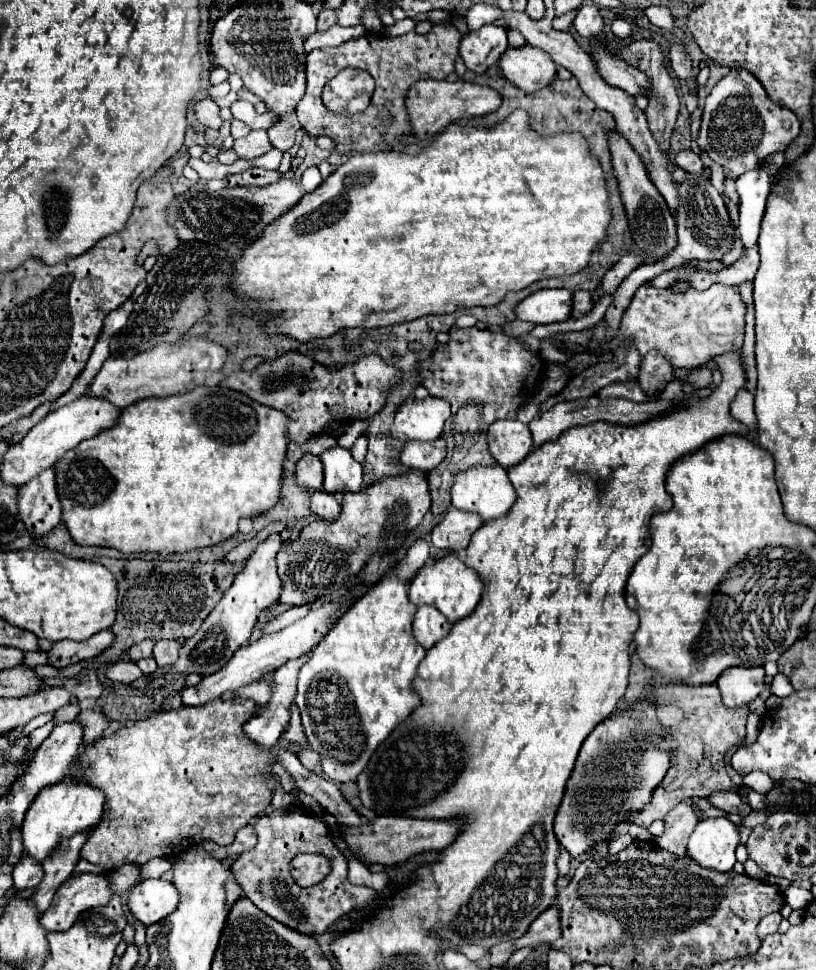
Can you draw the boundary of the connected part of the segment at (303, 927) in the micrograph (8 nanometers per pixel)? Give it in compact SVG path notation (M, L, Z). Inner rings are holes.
M303 806L277 808L273 814L267 816L267 820L257 820L253 826L257 844L253 850L243 852L231 864L231 872L237 884L243 888L243 894L273 920L307 936L325 934L339 918L347 916L353 910L363 910L367 904L379 898L379 892L375 892L373 888L355 886L347 880L347 860L335 846L327 822L319 816L307 814ZM325 834L329 834L329 838L325 838ZM303 852L321 854L331 864L329 876L309 888L299 886L289 872L291 860ZM329 898L341 898L341 902L329 902Z

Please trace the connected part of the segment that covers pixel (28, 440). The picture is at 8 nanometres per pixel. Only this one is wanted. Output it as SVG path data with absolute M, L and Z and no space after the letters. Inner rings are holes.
M93 394L79 396L77 400L69 402L67 406L61 406L55 412L49 412L45 420L41 420L39 424L35 424L31 428L31 434L27 434L21 442L11 444L9 450L5 452L5 456L1 458L1 476L3 476L5 484L23 486L31 478L35 478L39 472L53 466L69 450L77 448L81 440L93 438L93 436L101 434L103 430L113 428L115 422L119 420L119 416L121 416L121 408L117 408L109 400L97 398Z

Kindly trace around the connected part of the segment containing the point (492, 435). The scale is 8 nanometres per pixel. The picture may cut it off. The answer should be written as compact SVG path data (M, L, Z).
M497 420L489 426L489 450L495 460L509 468L525 460L531 452L531 434L519 420Z

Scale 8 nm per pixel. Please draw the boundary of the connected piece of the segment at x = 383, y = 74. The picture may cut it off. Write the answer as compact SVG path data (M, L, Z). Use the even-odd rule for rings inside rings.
M433 24L429 34L423 36L425 46L415 50L415 32L405 36L389 38L367 34L361 38L353 38L343 42L337 48L323 48L313 50L307 54L307 92L303 100L297 104L297 118L301 128L311 136L329 136L335 142L335 152L345 156L351 152L365 152L365 150L387 150L403 146L405 142L413 140L415 134L411 130L409 112L405 106L407 90L421 78L447 78L455 70L455 60L459 58L459 42L461 34L457 28L445 28ZM353 66L367 70L375 80L375 92L371 96L371 104L365 112L355 116L335 116L325 110L321 102L323 86L343 68Z

